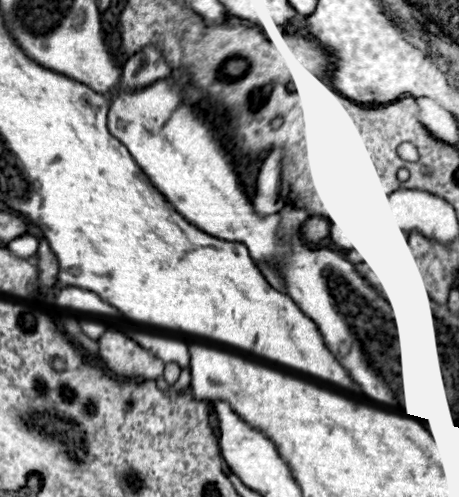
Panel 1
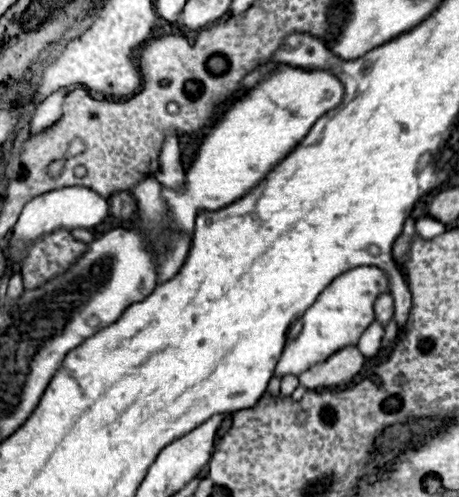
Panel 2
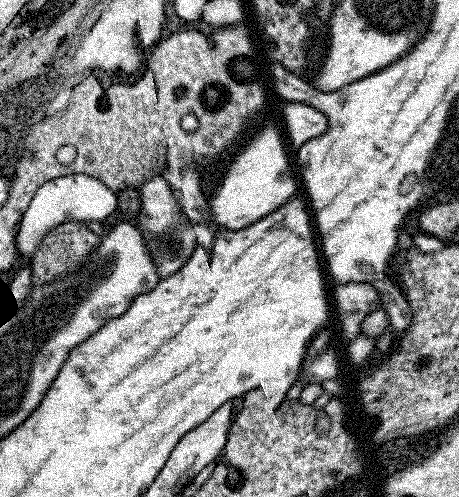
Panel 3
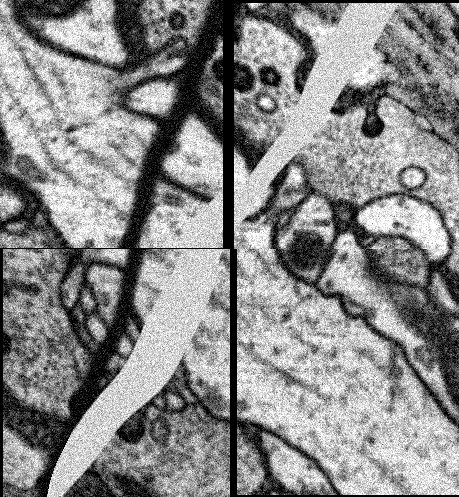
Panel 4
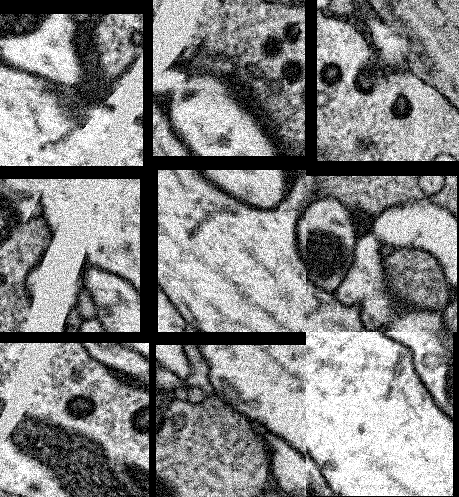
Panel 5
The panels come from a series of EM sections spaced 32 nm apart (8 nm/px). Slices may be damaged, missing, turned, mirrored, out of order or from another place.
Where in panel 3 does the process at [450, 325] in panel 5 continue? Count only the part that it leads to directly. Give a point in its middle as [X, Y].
[19, 289]

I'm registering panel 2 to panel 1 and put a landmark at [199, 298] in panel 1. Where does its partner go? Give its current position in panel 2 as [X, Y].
[257, 268]

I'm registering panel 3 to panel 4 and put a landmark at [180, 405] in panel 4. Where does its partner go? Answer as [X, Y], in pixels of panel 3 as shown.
[304, 397]

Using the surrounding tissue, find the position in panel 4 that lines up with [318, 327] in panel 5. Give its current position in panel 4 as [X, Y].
[302, 322]

